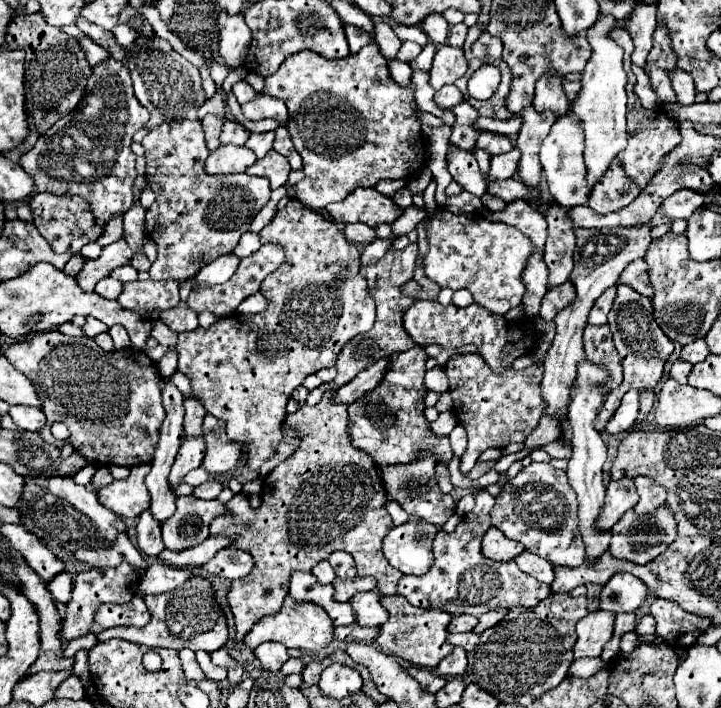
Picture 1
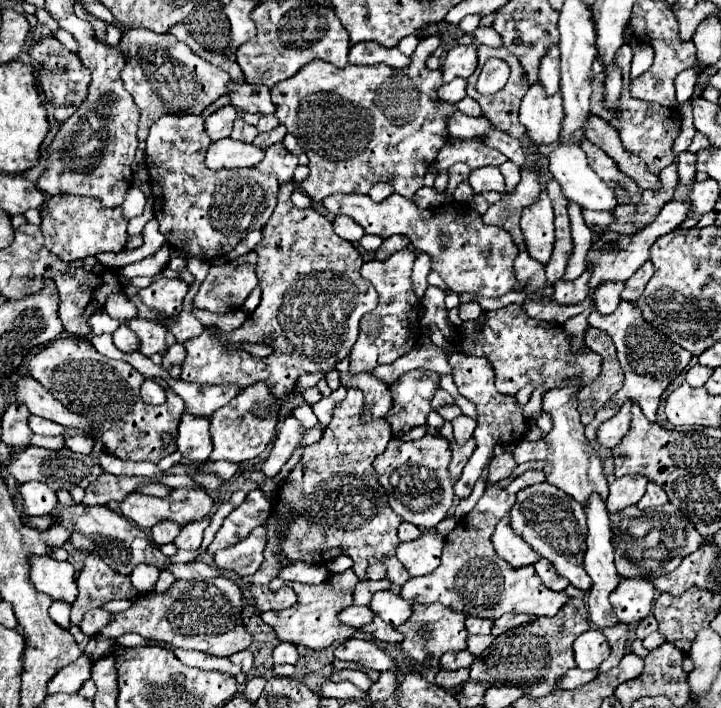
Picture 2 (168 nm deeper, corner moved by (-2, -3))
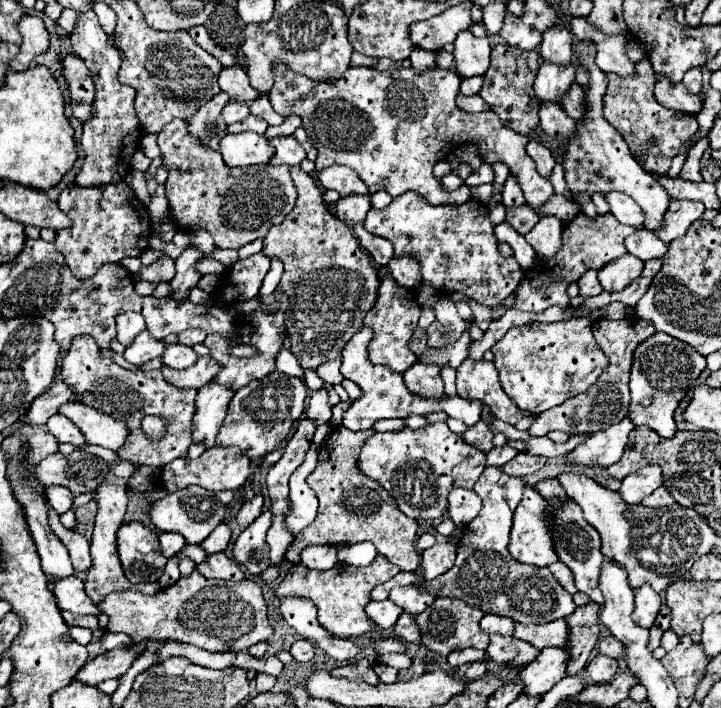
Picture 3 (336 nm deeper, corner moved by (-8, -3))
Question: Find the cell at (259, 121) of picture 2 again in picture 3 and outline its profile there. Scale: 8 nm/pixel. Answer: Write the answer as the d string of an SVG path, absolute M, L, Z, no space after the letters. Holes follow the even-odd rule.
M259 96L259 98L253 100L253 104L249 104L249 106L251 106L251 114L253 114L253 116L265 118L267 124L271 124L271 126L281 124L281 122L285 120L281 114L277 114L277 112L271 108L271 102L269 102L267 96Z

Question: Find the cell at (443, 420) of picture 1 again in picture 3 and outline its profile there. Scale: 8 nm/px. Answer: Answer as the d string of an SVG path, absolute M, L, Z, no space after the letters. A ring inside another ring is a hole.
M379 420L377 424L373 424L375 432L397 432L401 428L405 428L403 420Z

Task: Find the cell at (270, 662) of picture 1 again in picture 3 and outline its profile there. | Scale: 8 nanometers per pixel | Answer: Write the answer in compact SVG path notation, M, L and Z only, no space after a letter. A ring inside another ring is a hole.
M299 640L299 642L295 642L291 646L289 652L297 662L309 662L313 658L313 654L315 654L315 646L309 640Z

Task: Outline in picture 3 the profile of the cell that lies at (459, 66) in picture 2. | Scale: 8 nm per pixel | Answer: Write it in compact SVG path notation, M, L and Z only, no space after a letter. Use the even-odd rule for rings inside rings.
M469 30L461 32L455 40L455 68L461 78L481 76L489 68L491 44L489 38L475 38Z

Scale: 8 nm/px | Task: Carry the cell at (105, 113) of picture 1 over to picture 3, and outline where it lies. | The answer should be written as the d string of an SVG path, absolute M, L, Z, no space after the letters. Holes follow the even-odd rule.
M91 12L81 14L71 34L71 44L73 44L75 54L83 58L85 66L93 74L93 82L97 90L95 116L83 124L81 146L85 150L85 162L75 184L77 186L103 186L103 184L121 182L129 174L131 154L137 150L139 140L141 140L141 124L133 108L135 90L117 80L117 70L121 66L121 54L109 44L107 34L99 26L97 14L91 14Z

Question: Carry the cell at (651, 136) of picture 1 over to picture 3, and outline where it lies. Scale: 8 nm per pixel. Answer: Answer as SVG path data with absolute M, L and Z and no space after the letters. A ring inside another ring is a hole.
M647 58L637 64L635 76L621 78L615 74L607 74L607 78L609 86L605 94L605 118L621 132L623 140L633 152L633 158L643 166L645 172L665 176L673 156L697 132L695 116L667 110L655 100L653 84L657 82L657 76Z

